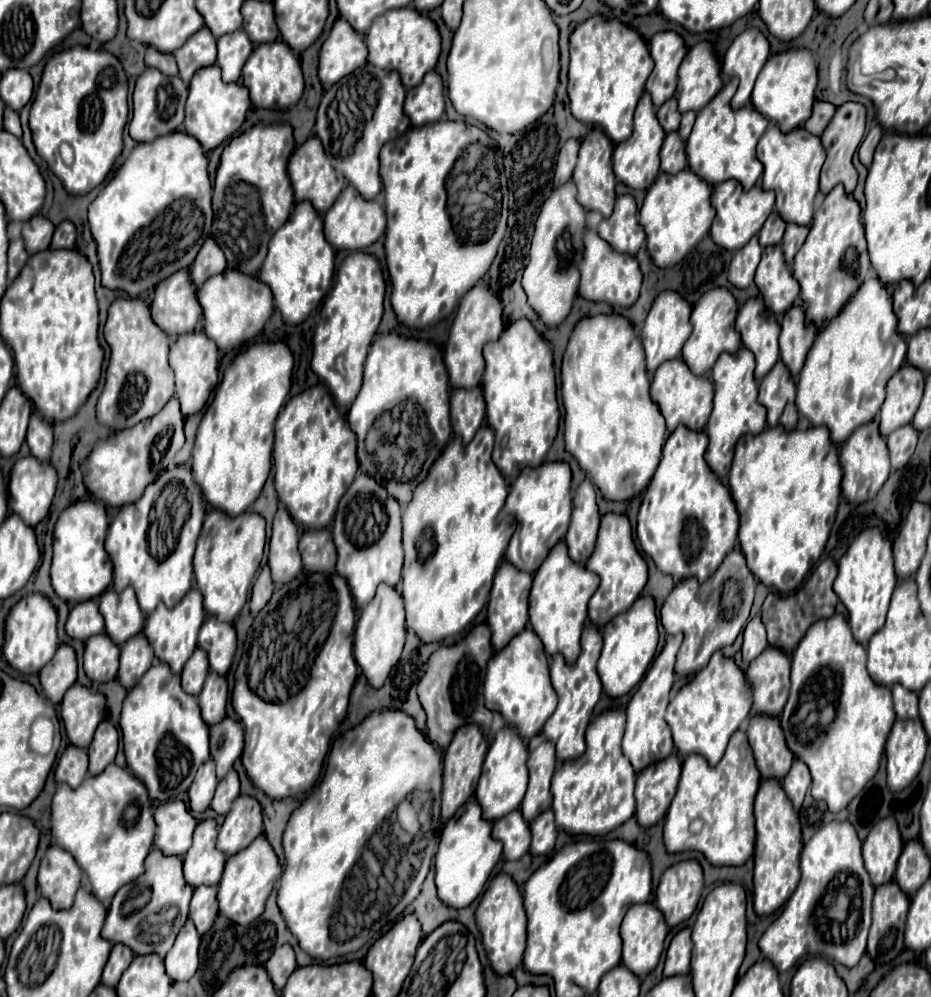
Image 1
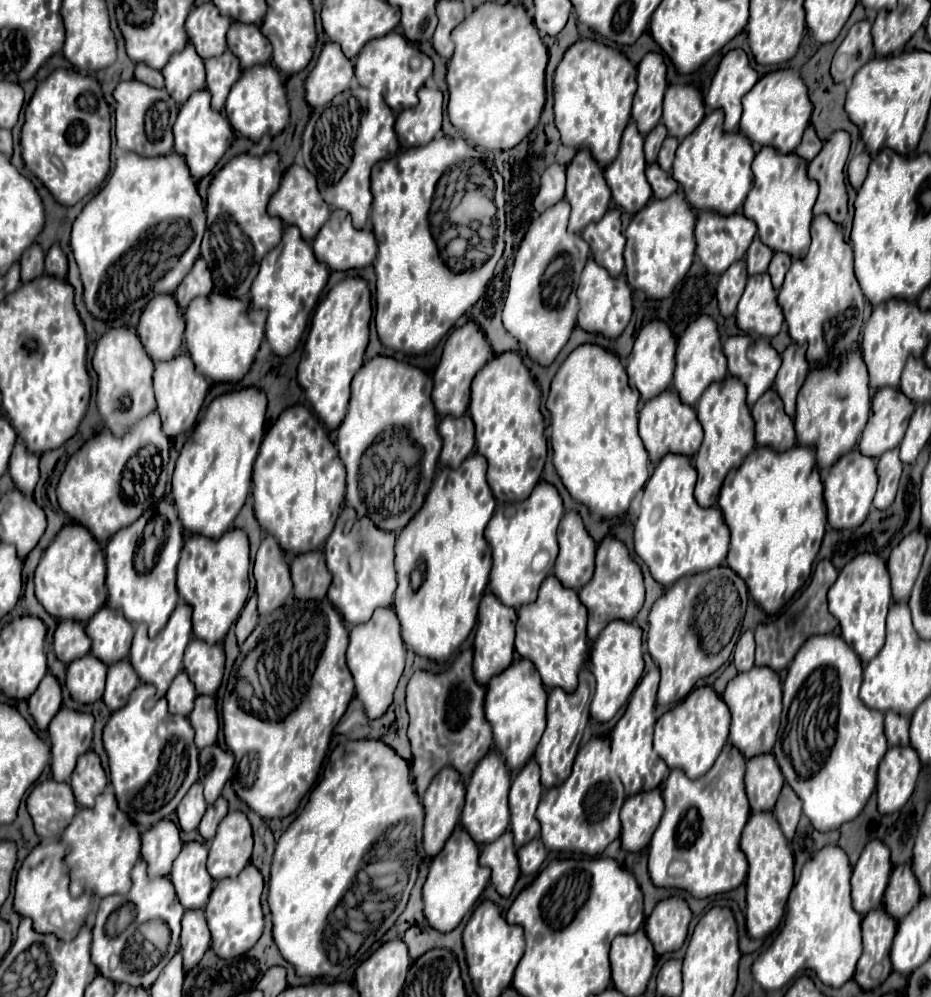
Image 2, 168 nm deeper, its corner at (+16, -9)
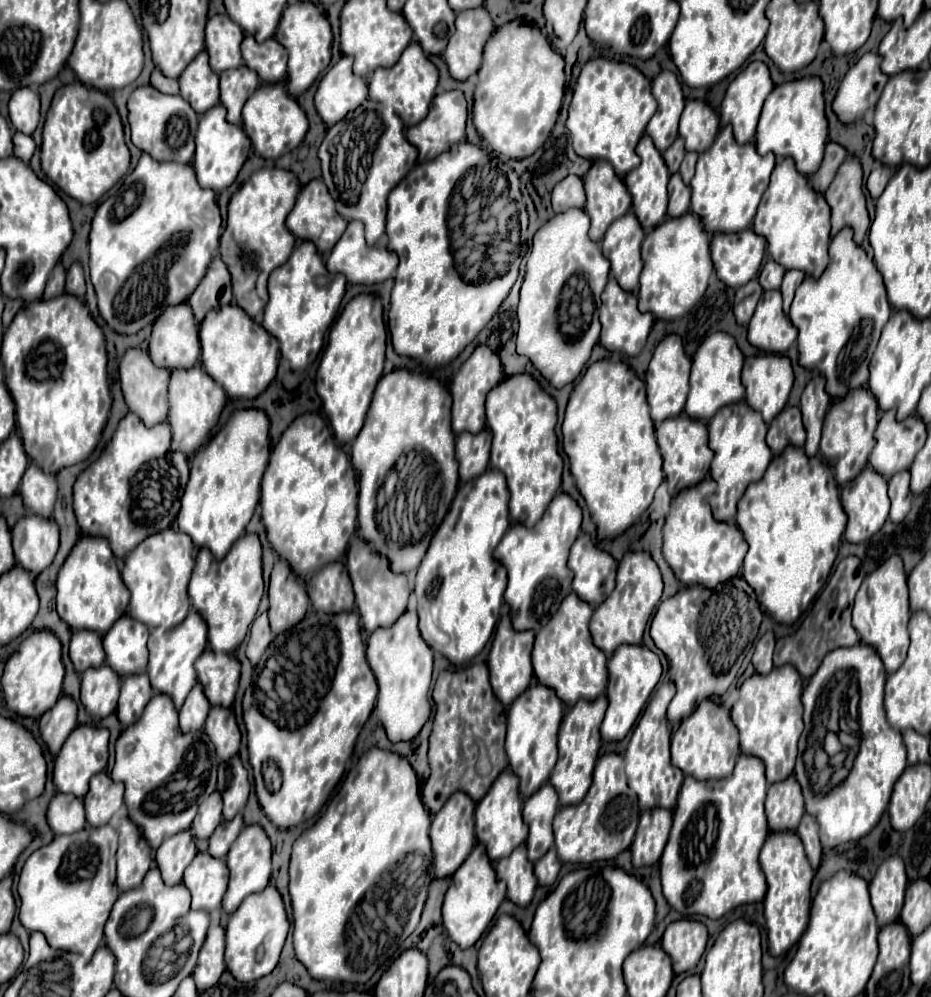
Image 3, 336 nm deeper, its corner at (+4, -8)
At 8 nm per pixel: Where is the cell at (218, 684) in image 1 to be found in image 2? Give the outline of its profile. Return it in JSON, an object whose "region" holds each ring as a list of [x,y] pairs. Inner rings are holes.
{"region":[[[200,695],[188,719],[196,731],[198,749],[204,749],[216,743],[220,721],[218,721],[218,711],[216,711],[216,701],[212,697]]]}

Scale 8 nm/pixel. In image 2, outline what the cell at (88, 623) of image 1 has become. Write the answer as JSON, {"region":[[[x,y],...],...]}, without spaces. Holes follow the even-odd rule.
{"region":[[[64,621],[58,623],[58,629],[54,633],[54,651],[62,663],[70,663],[74,659],[80,659],[88,655],[92,641],[88,639],[84,625],[76,621]]]}

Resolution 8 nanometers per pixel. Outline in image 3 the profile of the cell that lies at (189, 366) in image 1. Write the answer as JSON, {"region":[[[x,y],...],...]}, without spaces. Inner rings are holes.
{"region":[[[196,364],[188,370],[172,370],[168,402],[170,402],[168,424],[172,426],[172,446],[184,454],[194,454],[204,444],[212,426],[218,422],[218,416],[226,404],[226,394],[224,388],[218,382],[214,382],[200,364]]]}

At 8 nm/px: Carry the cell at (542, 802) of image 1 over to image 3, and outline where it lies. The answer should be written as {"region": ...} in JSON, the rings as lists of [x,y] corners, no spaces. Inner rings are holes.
{"region":[[[550,782],[540,786],[540,790],[536,790],[536,794],[532,794],[524,802],[524,810],[522,810],[524,822],[528,822],[530,828],[526,848],[528,848],[528,858],[532,862],[536,862],[554,842],[552,818],[558,812],[558,808],[560,808],[558,794]]]}

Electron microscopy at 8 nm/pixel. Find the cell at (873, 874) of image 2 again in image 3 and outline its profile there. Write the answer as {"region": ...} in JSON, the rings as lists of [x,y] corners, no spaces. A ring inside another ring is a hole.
{"region":[[[888,856],[876,870],[870,888],[870,902],[878,918],[878,926],[886,926],[898,920],[900,908],[904,904],[904,890],[908,886],[908,876],[900,856]]]}

